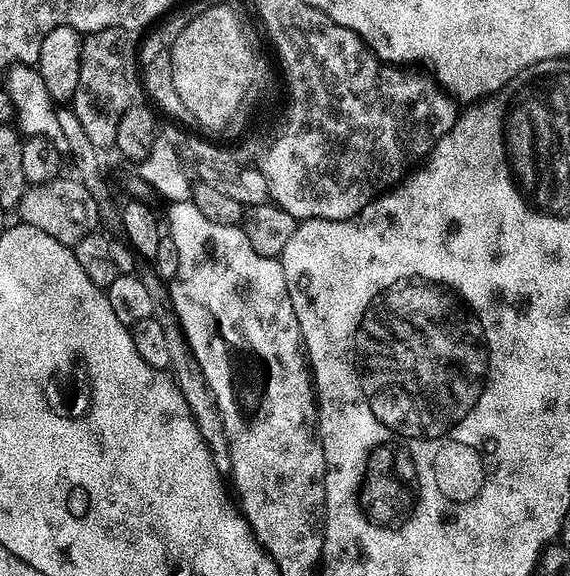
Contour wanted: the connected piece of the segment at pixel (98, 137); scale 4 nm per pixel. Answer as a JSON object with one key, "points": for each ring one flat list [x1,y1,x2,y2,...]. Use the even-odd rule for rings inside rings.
{"points":[[104,29,84,34,79,63,79,87,71,102,73,114,99,151,112,150,117,144,119,121,143,93,139,72,139,49,127,29],[139,96,140,97,137,97]]}

